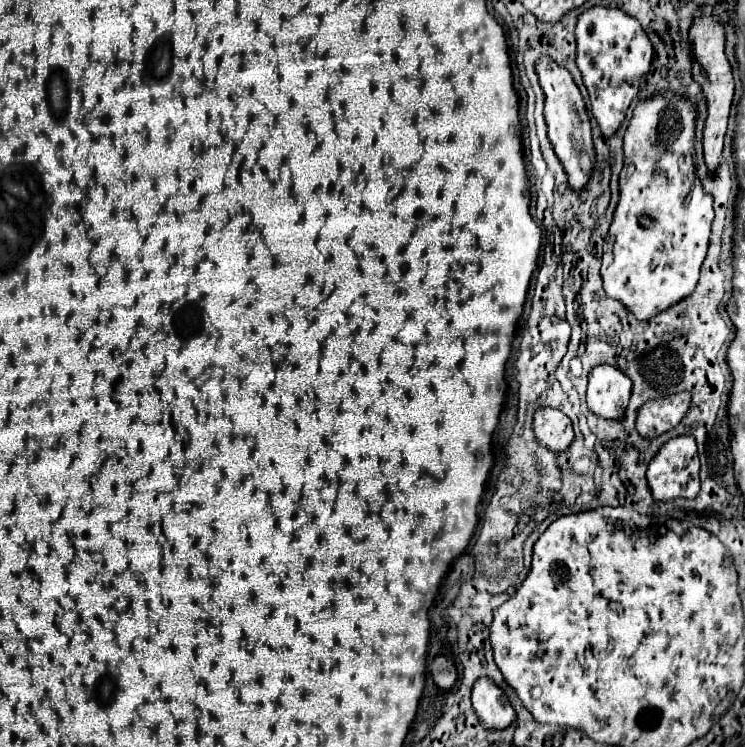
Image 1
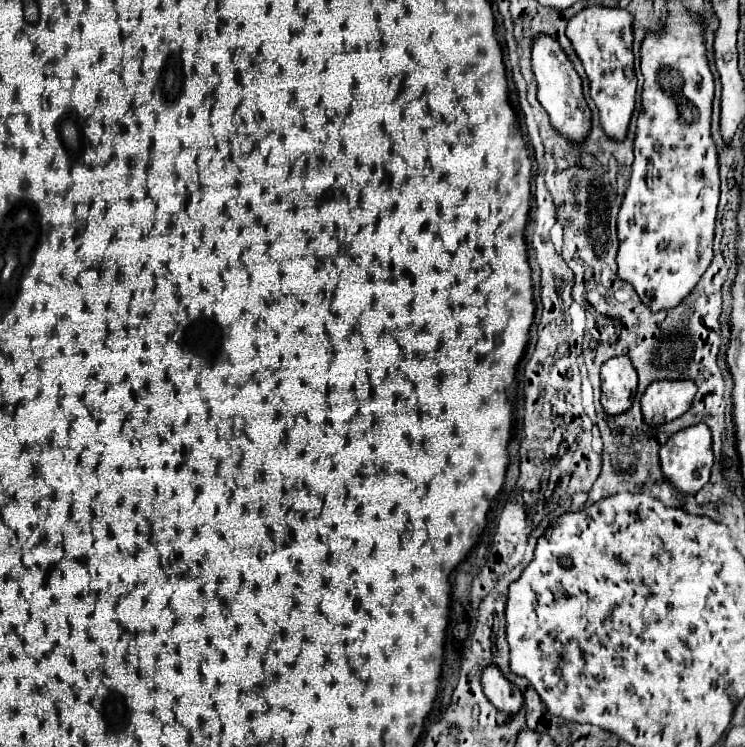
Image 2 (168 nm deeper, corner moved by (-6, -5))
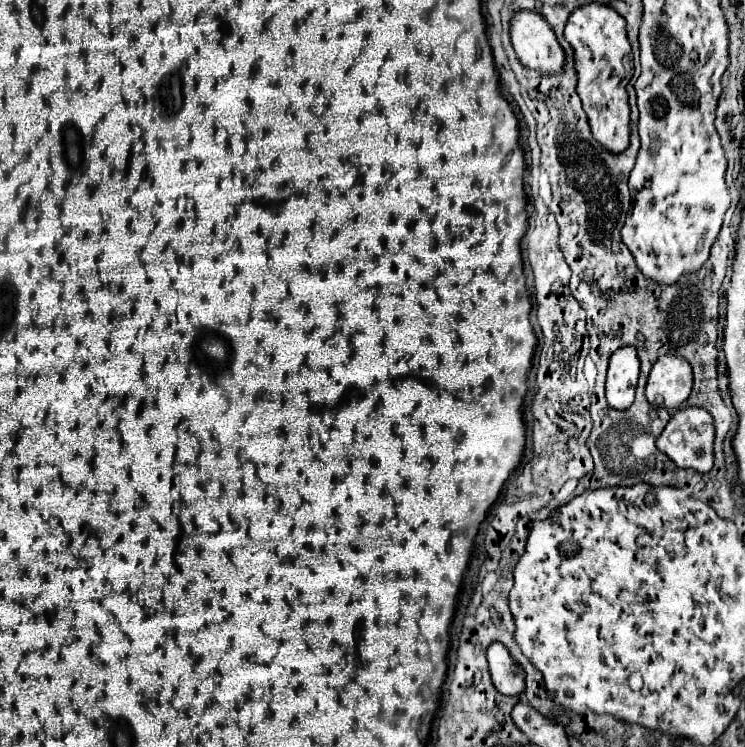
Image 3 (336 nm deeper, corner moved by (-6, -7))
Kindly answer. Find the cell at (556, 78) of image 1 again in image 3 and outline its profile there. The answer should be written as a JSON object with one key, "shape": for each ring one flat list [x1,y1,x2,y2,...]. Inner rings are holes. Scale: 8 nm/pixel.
{"shape":[[531,10,513,12,509,34,513,50,525,66,541,74,559,72,563,68,563,48,541,14]]}

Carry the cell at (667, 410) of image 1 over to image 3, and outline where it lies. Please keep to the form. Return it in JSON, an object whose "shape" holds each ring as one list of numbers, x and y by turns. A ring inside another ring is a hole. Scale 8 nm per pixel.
{"shape":[[661,356,653,364,647,380,647,400,653,406,679,408,693,388,693,374,687,360,681,356]]}

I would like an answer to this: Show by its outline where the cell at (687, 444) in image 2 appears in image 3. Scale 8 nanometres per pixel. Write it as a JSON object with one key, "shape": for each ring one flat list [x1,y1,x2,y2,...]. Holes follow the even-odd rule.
{"shape":[[697,406,681,408,673,414,661,436,657,438,657,448,665,452,679,468,693,468,701,474,707,474,713,468,713,418,707,410]]}

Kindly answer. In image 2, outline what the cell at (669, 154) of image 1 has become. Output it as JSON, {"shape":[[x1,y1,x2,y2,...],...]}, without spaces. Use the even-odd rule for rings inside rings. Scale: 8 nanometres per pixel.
{"shape":[[669,2,665,32,647,34,641,46,641,72,645,76,645,84,641,112,637,118,635,160,617,220,617,276,633,286,649,310,661,312,675,308,709,268,719,202,717,152,709,134,715,84,707,66,701,24,697,16,687,12,679,2]]}

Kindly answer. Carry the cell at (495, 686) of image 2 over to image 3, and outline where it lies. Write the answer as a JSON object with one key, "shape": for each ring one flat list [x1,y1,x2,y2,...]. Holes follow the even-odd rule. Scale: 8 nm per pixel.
{"shape":[[493,642,487,648,487,660,493,684,501,694,515,696,525,690,525,672,501,642]]}

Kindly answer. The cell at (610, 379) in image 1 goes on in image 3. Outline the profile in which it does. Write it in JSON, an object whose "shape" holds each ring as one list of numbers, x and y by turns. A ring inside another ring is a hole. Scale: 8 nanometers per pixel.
{"shape":[[623,346,613,352,607,372,607,402,611,408,629,408,635,400,639,378,639,356,633,346]]}

